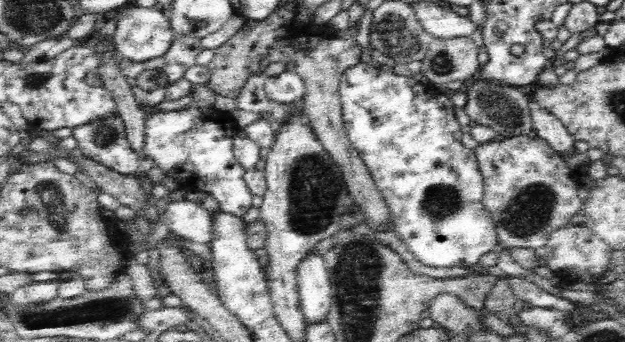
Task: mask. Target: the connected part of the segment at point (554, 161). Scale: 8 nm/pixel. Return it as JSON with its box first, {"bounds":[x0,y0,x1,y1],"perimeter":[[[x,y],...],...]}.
{"bounds":[475,135,582,251],"perimeter":[[[528,135],[501,137],[475,148],[478,169],[482,173],[483,193],[482,209],[495,221],[499,241],[504,247],[520,247],[537,251],[544,248],[552,231],[570,224],[570,219],[578,213],[582,199],[578,196],[580,185],[572,179],[572,170],[542,138],[530,138]]]}

